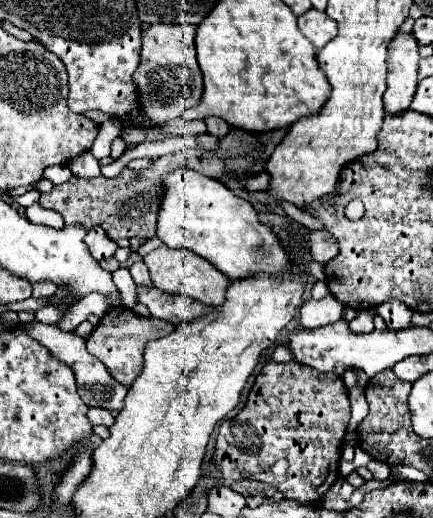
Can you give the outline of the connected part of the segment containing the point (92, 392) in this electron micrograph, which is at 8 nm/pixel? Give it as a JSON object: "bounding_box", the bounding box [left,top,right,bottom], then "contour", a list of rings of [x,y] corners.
{"bounding_box":[19,321,127,411],"contour":[[[35,321],[35,323],[21,323],[19,327],[21,327],[29,337],[33,337],[33,339],[39,341],[41,345],[45,345],[45,347],[51,351],[53,357],[57,357],[59,361],[67,363],[67,365],[73,369],[75,379],[77,379],[77,389],[79,389],[79,395],[81,395],[81,399],[85,401],[85,405],[89,405],[89,407],[105,407],[105,409],[109,409],[109,411],[121,411],[123,399],[125,399],[125,395],[127,395],[127,389],[125,389],[121,383],[117,383],[117,381],[109,375],[107,367],[105,367],[97,357],[93,357],[93,355],[85,349],[85,339],[81,339],[81,337],[75,335],[75,333],[65,333],[65,331],[61,331],[61,329],[55,327],[55,325],[43,325],[43,323],[39,323],[39,321]]]}

